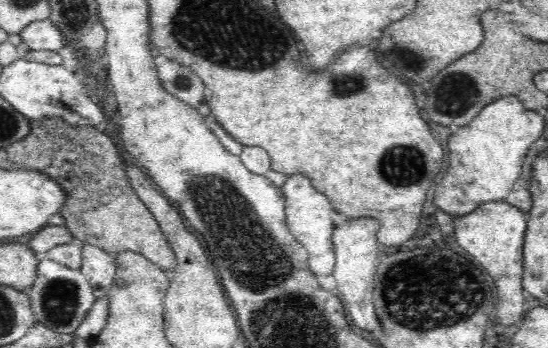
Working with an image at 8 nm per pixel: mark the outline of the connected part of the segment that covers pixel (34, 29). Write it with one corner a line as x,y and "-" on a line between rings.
49,18
29,23
25,29
19,31
22,43
30,50
53,50
59,52
68,43
63,34
55,29

